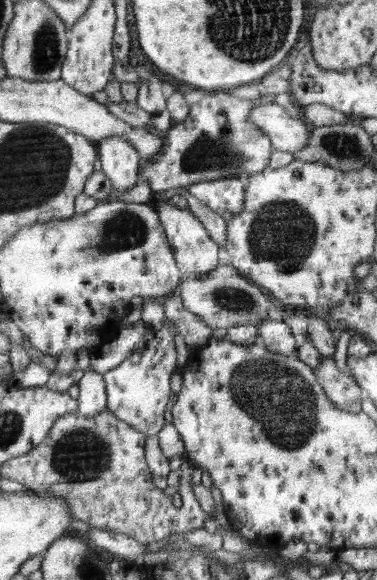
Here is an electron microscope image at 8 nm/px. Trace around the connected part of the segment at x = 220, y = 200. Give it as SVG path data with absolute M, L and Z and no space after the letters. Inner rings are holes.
M231 177L217 181L199 182L187 188L193 196L215 212L223 215L225 211L228 211L235 215L243 212L243 208L245 208L246 185L245 179Z

